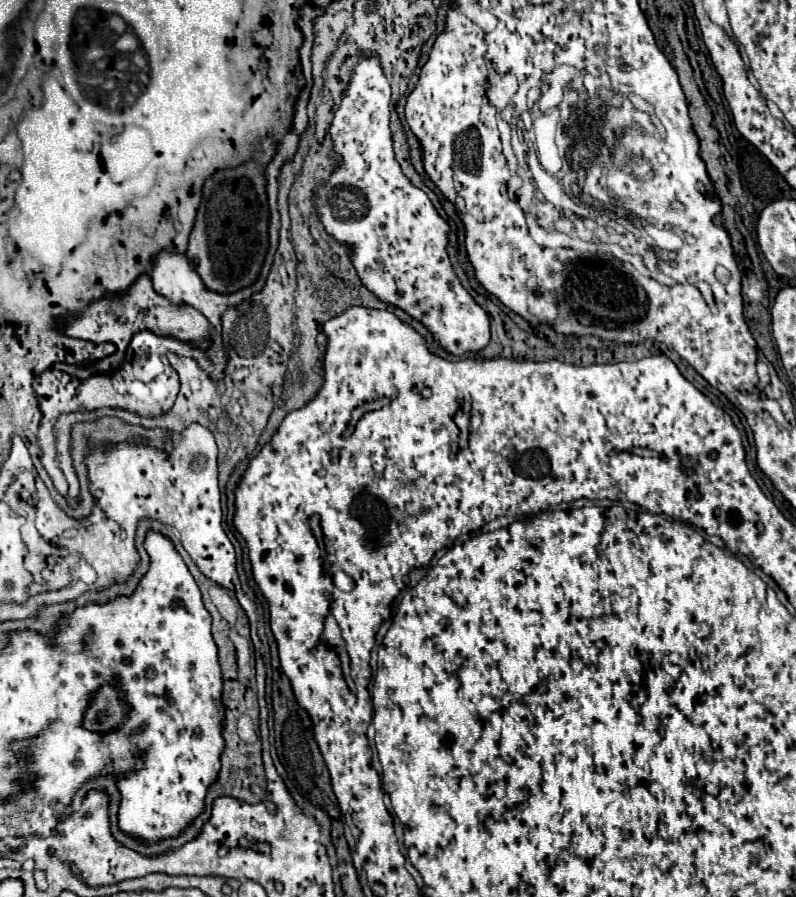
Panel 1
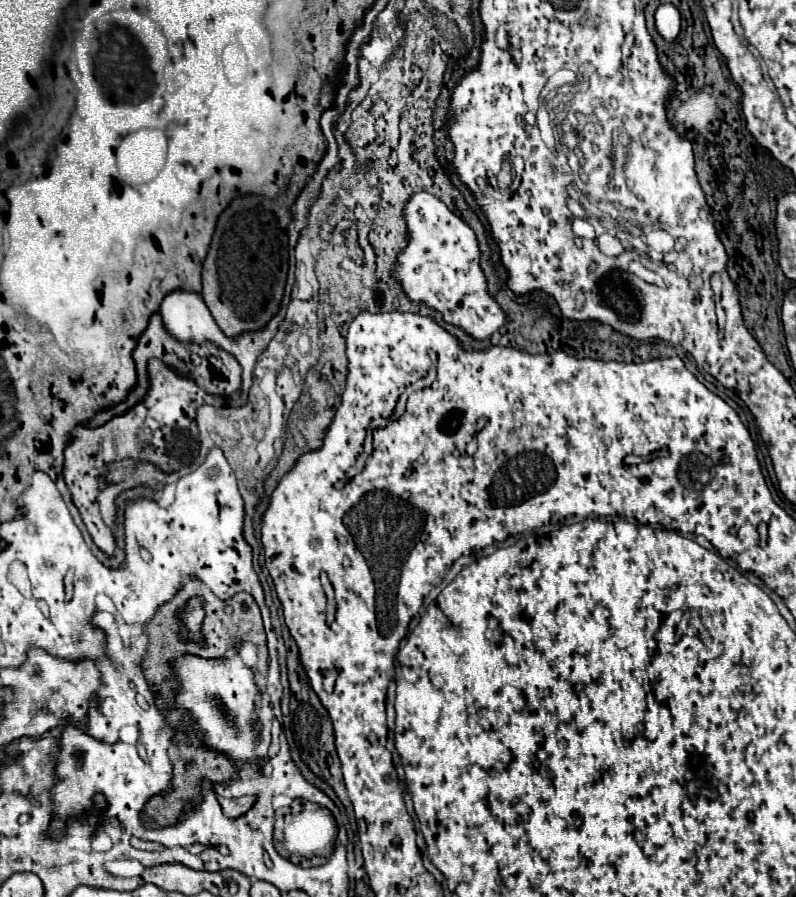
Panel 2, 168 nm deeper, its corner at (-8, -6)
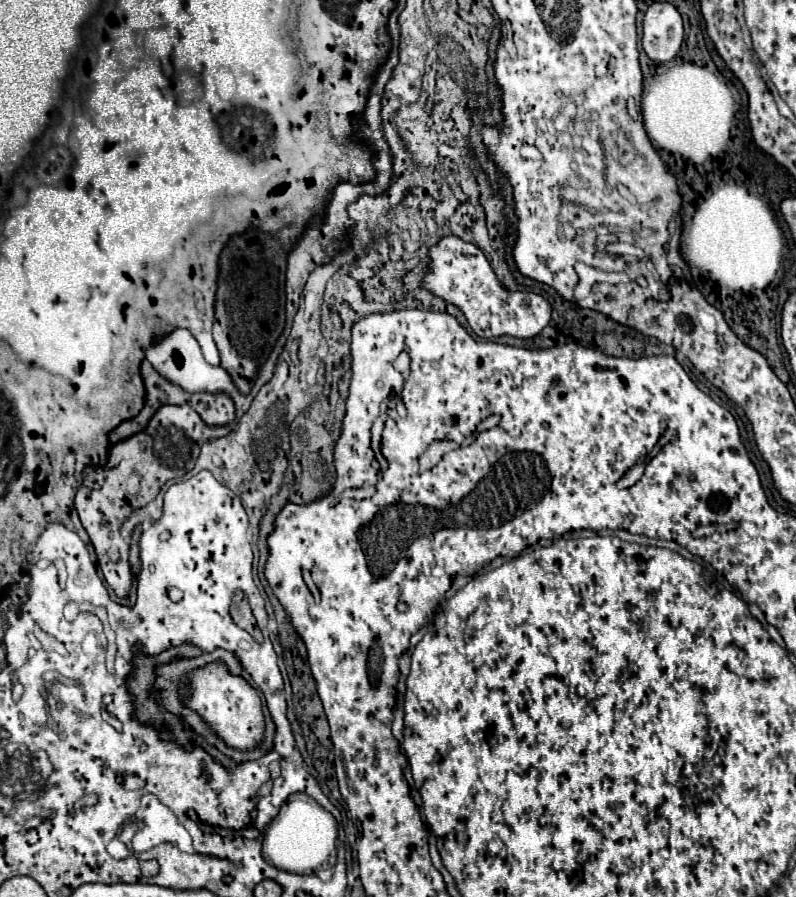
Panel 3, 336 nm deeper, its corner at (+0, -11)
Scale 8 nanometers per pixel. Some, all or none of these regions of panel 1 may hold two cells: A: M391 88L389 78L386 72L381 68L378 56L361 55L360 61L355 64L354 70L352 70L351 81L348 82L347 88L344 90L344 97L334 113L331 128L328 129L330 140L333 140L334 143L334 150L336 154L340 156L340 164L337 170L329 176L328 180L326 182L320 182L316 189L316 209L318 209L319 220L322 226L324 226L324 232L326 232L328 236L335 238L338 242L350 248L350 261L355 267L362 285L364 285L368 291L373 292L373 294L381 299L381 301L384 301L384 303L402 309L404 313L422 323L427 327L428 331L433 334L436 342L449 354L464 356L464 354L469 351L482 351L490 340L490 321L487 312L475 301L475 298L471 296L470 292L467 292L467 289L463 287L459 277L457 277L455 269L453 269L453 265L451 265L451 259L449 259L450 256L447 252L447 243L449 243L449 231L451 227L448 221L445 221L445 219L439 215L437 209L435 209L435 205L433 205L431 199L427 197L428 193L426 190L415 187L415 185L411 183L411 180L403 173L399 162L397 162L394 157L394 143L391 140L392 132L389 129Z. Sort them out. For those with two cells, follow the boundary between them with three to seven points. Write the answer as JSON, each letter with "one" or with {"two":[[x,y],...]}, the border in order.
{"A":"one"}

